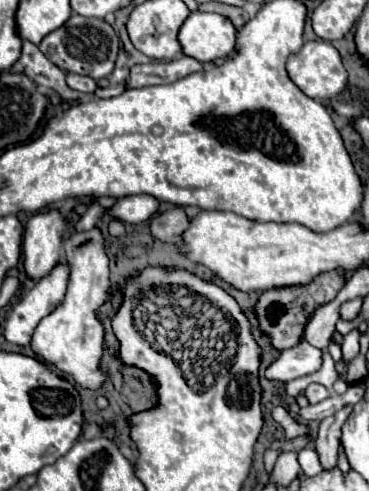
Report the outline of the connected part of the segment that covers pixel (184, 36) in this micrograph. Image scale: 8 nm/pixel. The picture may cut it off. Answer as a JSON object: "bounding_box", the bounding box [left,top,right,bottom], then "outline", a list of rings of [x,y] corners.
{"bounding_box":[180,13,236,63],"outline":[[[192,13],[180,29],[182,51],[202,63],[228,57],[236,45],[236,27],[218,13]]]}

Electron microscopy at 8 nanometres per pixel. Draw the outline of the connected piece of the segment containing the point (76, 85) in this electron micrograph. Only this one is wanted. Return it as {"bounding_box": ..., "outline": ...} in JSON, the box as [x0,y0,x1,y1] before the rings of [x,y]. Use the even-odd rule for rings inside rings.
{"bounding_box":[66,73,96,93],"outline":[[[68,73],[66,75],[66,81],[72,89],[76,91],[84,91],[84,93],[94,93],[96,91],[96,81],[92,77],[86,77],[86,75],[76,75],[76,73]]]}

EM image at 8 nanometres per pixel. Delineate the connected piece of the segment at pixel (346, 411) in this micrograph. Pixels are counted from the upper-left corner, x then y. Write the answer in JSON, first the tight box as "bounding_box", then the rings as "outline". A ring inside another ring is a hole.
{"bounding_box":[316,405,352,469],"outline":[[[344,405],[338,413],[332,417],[326,417],[320,423],[320,431],[316,437],[316,451],[320,455],[320,463],[324,469],[336,467],[338,463],[338,447],[340,447],[340,429],[344,421],[350,417],[352,405]]]}

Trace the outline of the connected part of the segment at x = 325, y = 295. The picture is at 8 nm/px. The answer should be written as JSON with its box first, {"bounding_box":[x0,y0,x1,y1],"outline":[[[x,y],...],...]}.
{"bounding_box":[256,271,344,351],"outline":[[[332,271],[328,275],[318,275],[312,283],[302,285],[302,287],[286,287],[286,289],[268,289],[260,295],[260,301],[256,305],[256,315],[260,321],[260,329],[270,335],[272,345],[282,351],[298,343],[302,337],[306,317],[310,311],[316,311],[320,305],[332,301],[336,293],[344,287],[344,273],[342,271]]]}

